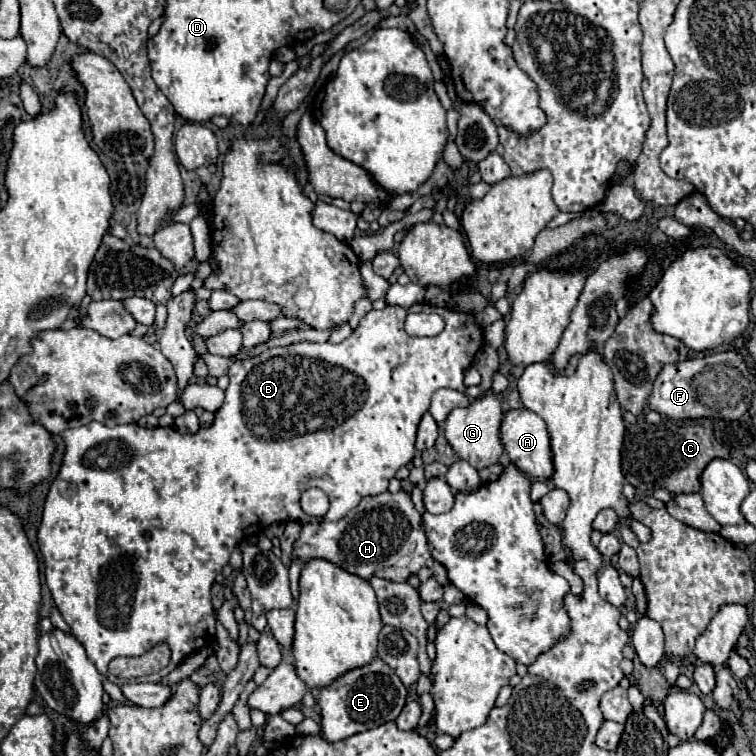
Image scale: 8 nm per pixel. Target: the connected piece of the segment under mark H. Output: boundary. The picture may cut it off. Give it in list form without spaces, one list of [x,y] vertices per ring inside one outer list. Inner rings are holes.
[[[403,490],[395,494],[383,492],[377,496],[365,496],[361,504],[339,522],[319,520],[303,524],[301,536],[293,544],[293,560],[309,562],[313,558],[329,560],[331,564],[363,580],[377,576],[379,570],[397,566],[403,558],[407,558],[409,576],[417,574],[423,566],[431,568],[435,562],[427,550],[421,514],[415,510],[411,496]]]

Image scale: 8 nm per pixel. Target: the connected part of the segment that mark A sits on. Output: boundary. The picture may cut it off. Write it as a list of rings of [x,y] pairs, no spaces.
[[[517,408],[505,412],[505,420],[501,426],[501,440],[505,444],[505,450],[511,458],[511,462],[525,474],[533,478],[549,480],[553,476],[553,454],[551,454],[551,440],[547,432],[547,424],[543,418],[533,414],[531,410]]]

